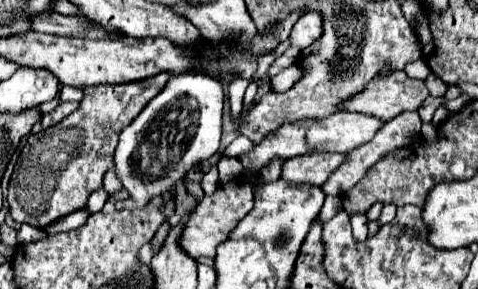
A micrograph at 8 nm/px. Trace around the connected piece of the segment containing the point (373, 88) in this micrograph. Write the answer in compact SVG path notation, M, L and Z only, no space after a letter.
M392 72L392 74L386 74L386 76L376 76L372 82L368 82L364 86L364 90L360 90L358 94L354 94L352 98L348 98L342 104L342 110L358 112L358 114L368 114L368 116L380 118L382 122L388 122L388 120L396 118L402 112L418 110L418 106L426 98L428 98L428 90L426 90L422 80L412 80L412 78L406 76L406 72Z

